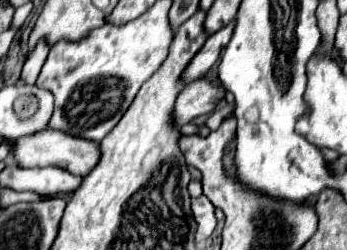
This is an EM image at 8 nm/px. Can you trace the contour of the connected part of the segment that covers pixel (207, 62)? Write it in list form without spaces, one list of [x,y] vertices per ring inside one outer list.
[[[233,23],[223,27],[221,31],[217,31],[215,35],[211,35],[205,45],[197,51],[197,55],[191,59],[191,63],[187,65],[187,69],[183,71],[181,75],[181,81],[185,85],[197,81],[197,79],[203,79],[207,75],[207,71],[215,65],[215,61],[219,59],[221,55],[221,49],[229,43],[231,39],[231,33],[233,33]]]

